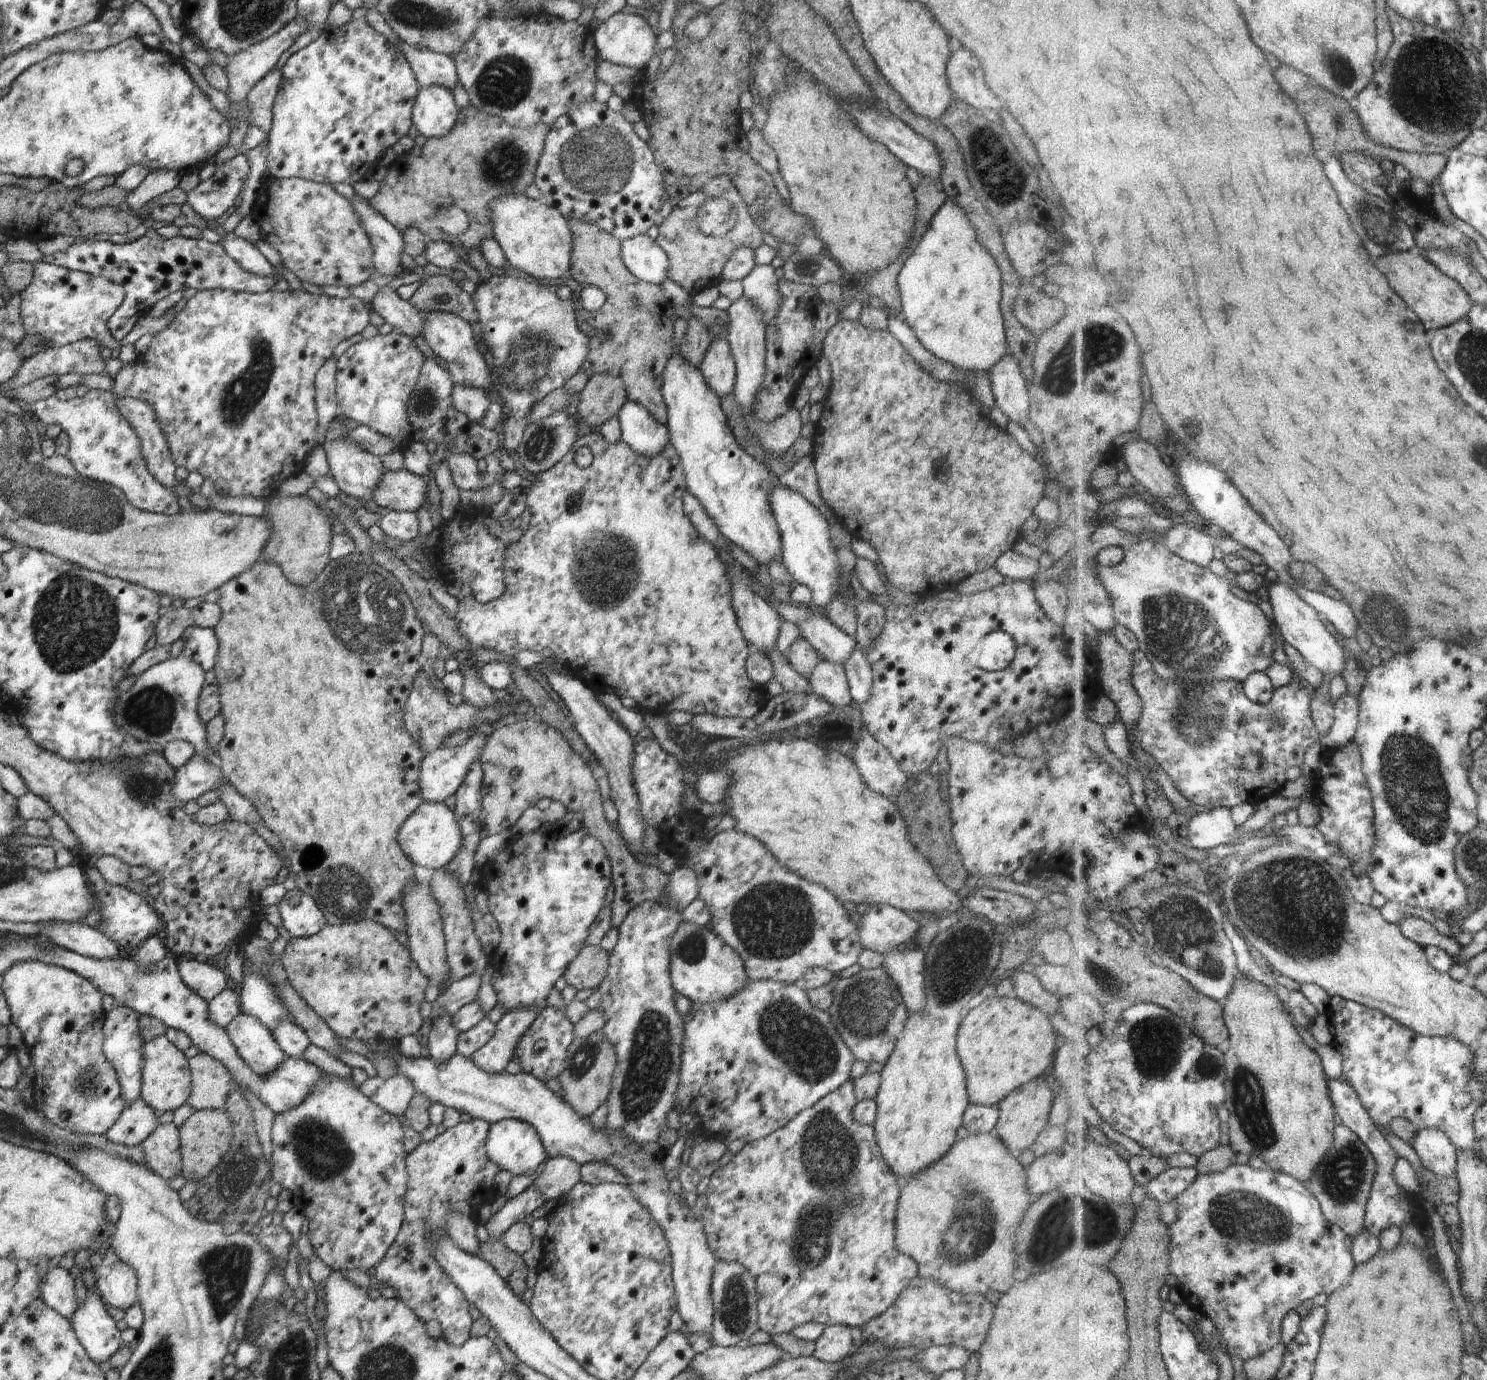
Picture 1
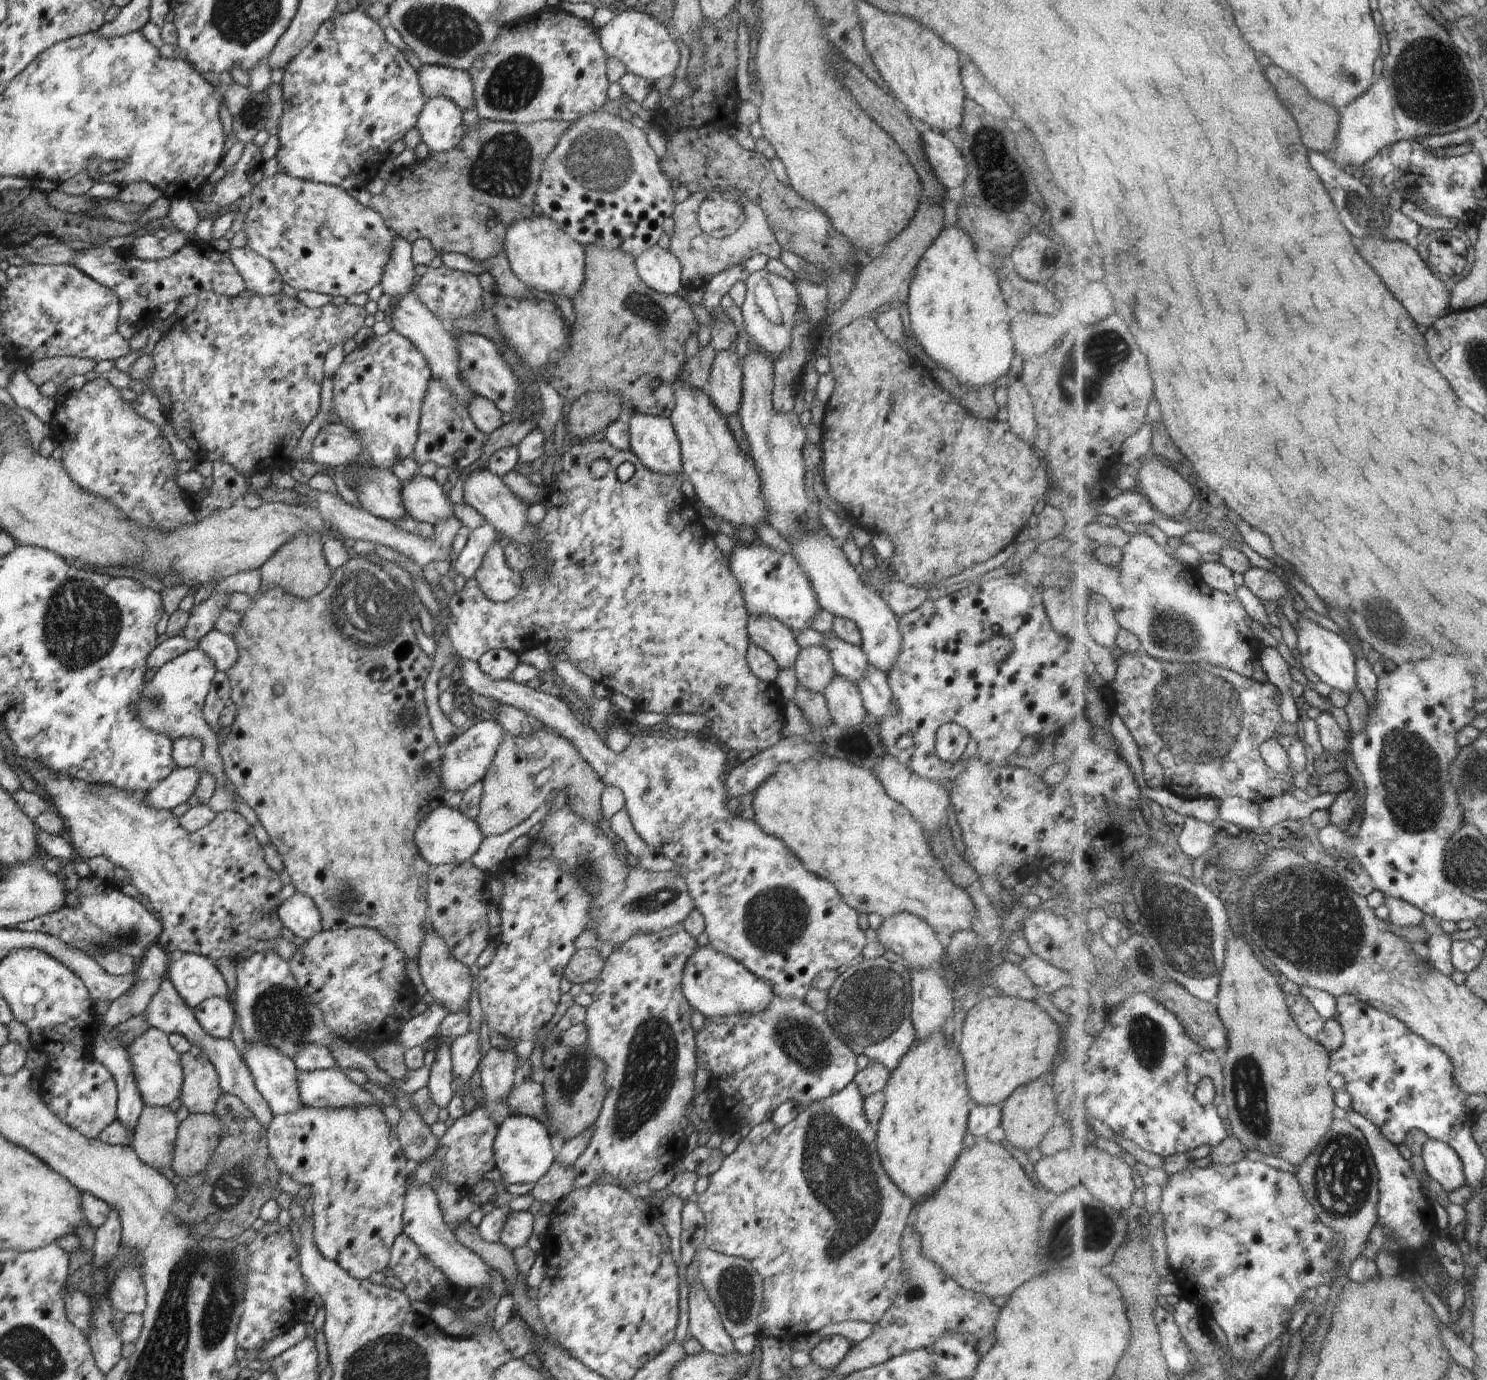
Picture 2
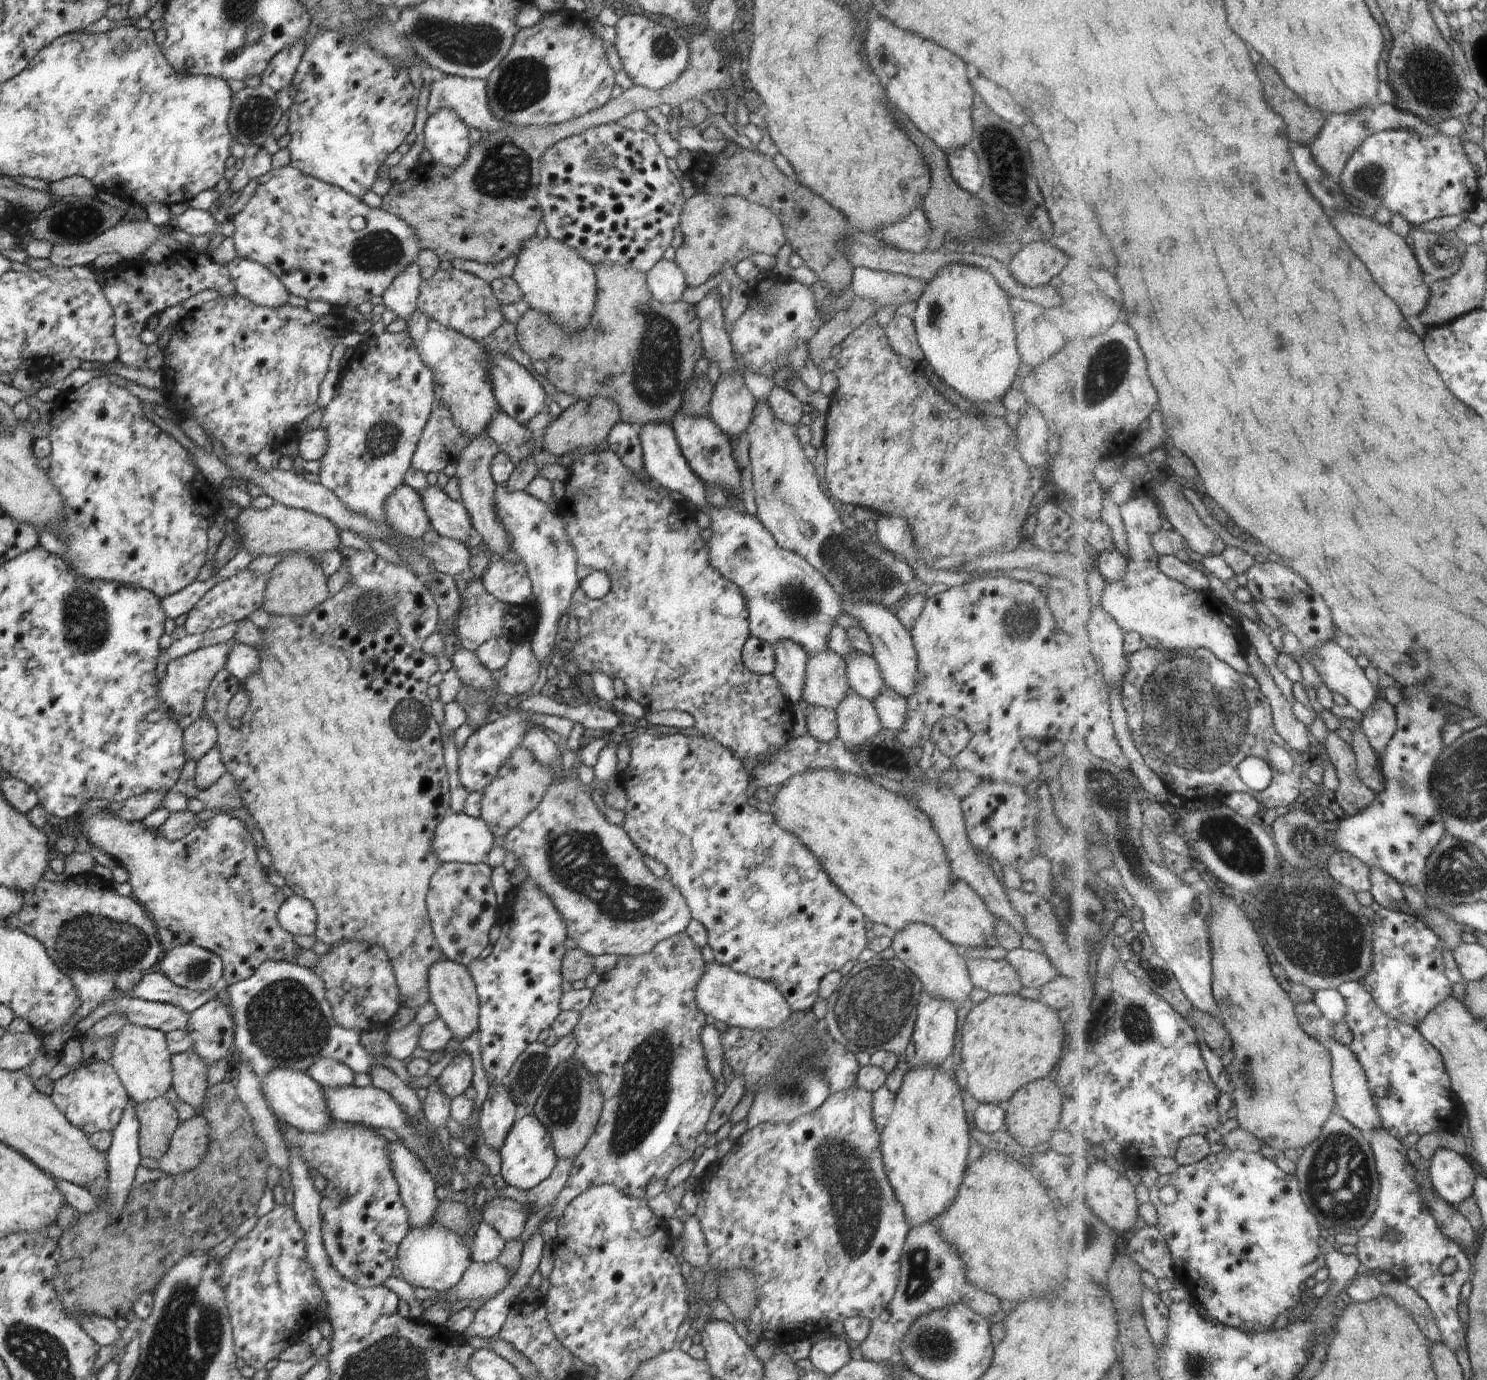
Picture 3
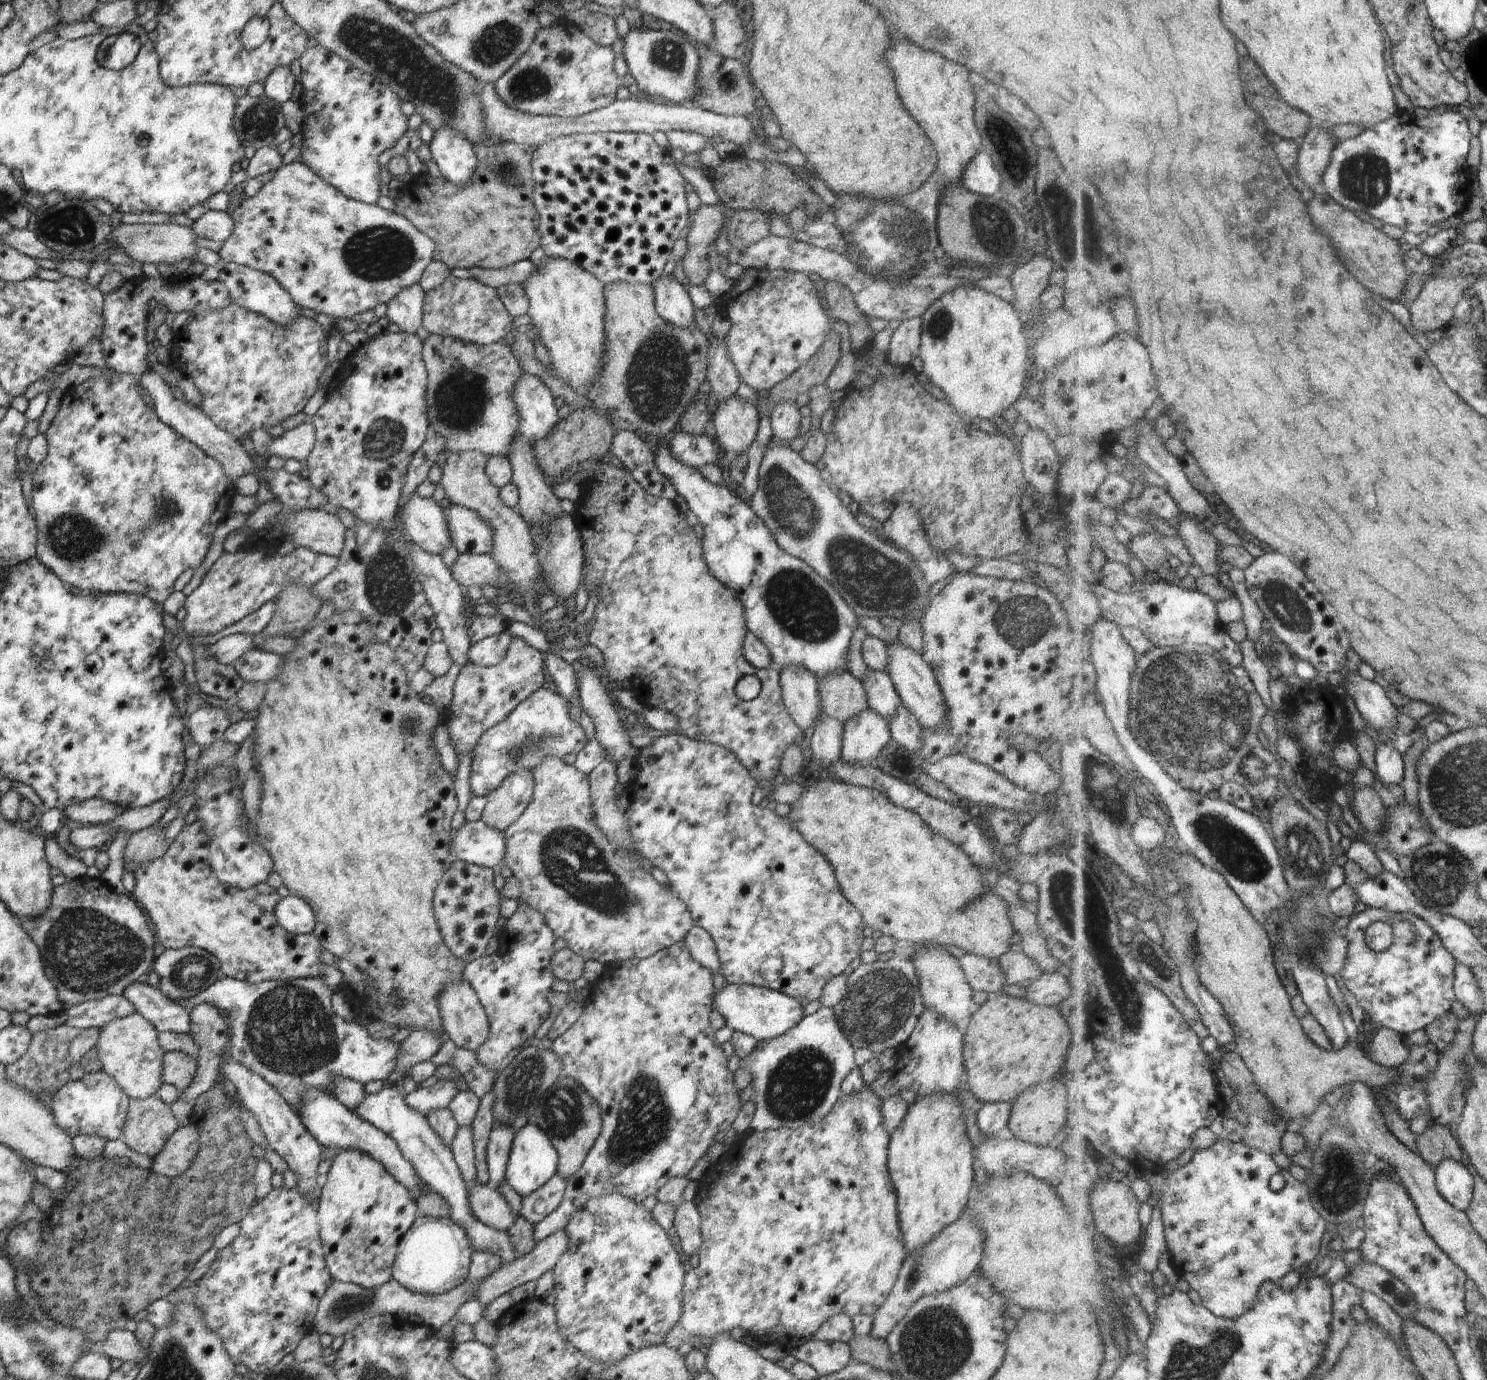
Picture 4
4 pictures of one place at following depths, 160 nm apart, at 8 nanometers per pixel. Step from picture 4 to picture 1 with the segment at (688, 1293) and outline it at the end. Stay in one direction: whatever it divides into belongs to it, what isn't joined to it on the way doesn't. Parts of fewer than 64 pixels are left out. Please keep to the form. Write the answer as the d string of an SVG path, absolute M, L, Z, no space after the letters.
M848 1080L824 1095L815 1105L797 1114L786 1126L780 1127L764 1138L746 1143L728 1164L716 1169L709 1176L710 1182L705 1193L707 1206L702 1210L700 1218L707 1245L718 1261L740 1263L756 1278L757 1325L768 1334L789 1333L795 1326L809 1322L817 1322L824 1326L845 1324L851 1328L860 1328L888 1310L888 1307L896 1302L900 1292L908 1286L908 1282L919 1275L917 1262L899 1253L895 1248L895 1210L901 1180L883 1159L873 1125L861 1125L853 1117L856 1103L853 1082Z

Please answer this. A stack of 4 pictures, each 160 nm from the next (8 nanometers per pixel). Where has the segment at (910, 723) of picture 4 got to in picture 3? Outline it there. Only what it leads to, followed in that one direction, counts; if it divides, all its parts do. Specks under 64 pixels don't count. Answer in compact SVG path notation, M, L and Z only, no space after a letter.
M884 683L880 694L874 698L872 704L884 727L893 730L895 733L903 729L908 705L907 700L900 696L896 690Z

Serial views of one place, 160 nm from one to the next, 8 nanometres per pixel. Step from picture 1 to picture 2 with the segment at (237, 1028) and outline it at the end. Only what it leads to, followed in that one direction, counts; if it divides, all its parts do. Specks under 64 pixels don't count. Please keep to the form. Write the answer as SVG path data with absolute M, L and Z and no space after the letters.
M245 1040L241 1057L249 1068L258 1092L265 1098L274 1117L276 1115L288 1114L298 1110L300 1107L304 1107L299 1097L298 1068L289 1056L282 1054L276 1048L266 1046L260 1041L255 1043Z

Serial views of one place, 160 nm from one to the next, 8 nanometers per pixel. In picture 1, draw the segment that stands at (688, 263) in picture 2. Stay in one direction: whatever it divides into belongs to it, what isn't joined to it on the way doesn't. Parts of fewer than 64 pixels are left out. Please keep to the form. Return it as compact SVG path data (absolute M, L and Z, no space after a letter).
M718 175L718 199L720 196L728 198L736 209L736 222L734 226L721 237L711 237L702 234L698 228L695 218L697 215L697 208L703 203L708 196L702 189L689 194L683 198L673 207L671 214L662 219L660 226L658 226L658 237L655 241L658 246L664 250L669 260L669 267L667 268L667 278L679 284L691 296L695 292L700 292L704 288L717 286L722 281L722 271L726 262L730 258L733 250L740 247L748 247L754 250L758 245L761 245L762 232L760 227L754 222L751 217L751 208L745 205L744 199L736 188L730 184L728 176Z

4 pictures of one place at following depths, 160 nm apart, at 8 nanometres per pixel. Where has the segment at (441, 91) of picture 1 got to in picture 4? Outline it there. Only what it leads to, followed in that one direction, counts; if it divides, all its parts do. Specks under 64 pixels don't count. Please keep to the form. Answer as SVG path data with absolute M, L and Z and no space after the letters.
M452 128L434 131L430 142L432 162L437 166L439 174L454 186L467 186L478 166L474 148L460 136L460 132Z

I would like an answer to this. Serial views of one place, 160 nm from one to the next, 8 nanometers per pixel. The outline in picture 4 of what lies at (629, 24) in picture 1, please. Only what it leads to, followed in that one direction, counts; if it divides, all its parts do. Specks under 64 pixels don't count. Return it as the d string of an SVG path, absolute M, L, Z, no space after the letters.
M631 28L623 41L627 72L636 79L641 92L661 96L678 104L692 102L700 94L697 78L699 48L690 40L686 40L684 34L670 30Z

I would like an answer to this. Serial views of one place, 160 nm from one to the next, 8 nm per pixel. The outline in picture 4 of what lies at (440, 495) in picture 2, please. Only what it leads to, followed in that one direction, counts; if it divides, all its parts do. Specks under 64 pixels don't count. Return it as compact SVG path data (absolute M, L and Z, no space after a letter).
M451 503L444 510L452 545L459 554L489 554L492 552L494 530L492 526L472 510Z

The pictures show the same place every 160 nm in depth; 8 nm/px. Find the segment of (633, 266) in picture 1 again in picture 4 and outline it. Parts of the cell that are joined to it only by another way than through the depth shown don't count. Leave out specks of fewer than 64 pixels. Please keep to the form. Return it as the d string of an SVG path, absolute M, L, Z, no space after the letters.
M663 275L654 282L655 308L657 314L676 328L688 328L697 324L695 307L684 287L672 275Z

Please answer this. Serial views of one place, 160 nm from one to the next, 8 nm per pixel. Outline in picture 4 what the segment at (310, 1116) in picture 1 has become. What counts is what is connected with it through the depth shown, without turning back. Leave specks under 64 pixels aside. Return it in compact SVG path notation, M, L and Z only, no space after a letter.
M344 1150L337 1153L338 1156L334 1158L330 1172L322 1178L321 1181L321 1197L319 1198L318 1208L318 1219L320 1226L320 1241L322 1242L322 1250L324 1250L324 1261L326 1267L335 1281L341 1281L344 1283L353 1283L357 1286L362 1286L367 1290L372 1288L378 1288L383 1286L386 1282L393 1280L392 1277L392 1266L397 1254L397 1247L399 1246L400 1240L404 1237L404 1234L408 1233L408 1230L412 1227L412 1224L416 1221L416 1200L410 1195L410 1190L403 1186L393 1178L383 1167L380 1162L377 1162L374 1158L370 1158L368 1154L360 1152L360 1150Z

